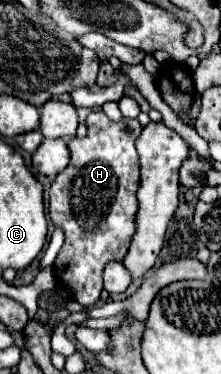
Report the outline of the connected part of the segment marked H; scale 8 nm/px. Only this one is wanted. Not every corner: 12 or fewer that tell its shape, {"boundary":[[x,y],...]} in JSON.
{"boundary":[[86,117],[50,187],[56,285],[82,307],[124,259],[138,119]]}

